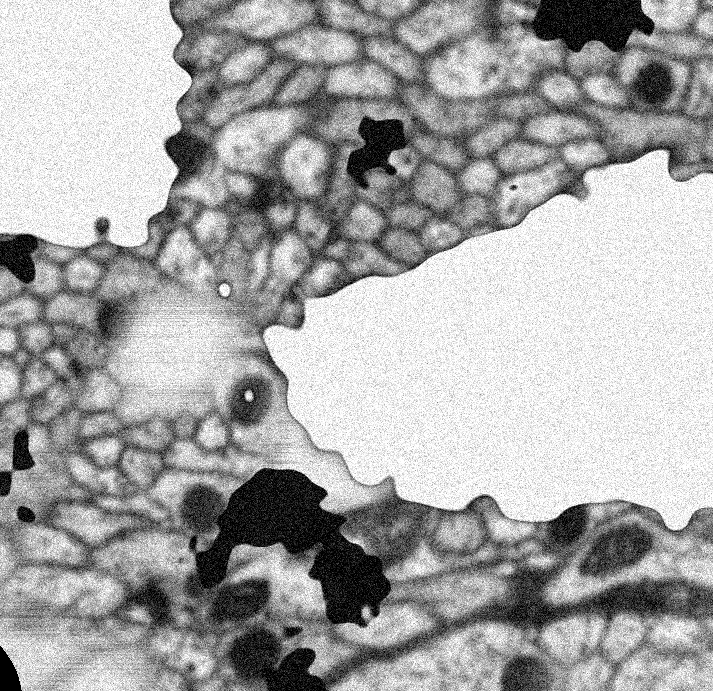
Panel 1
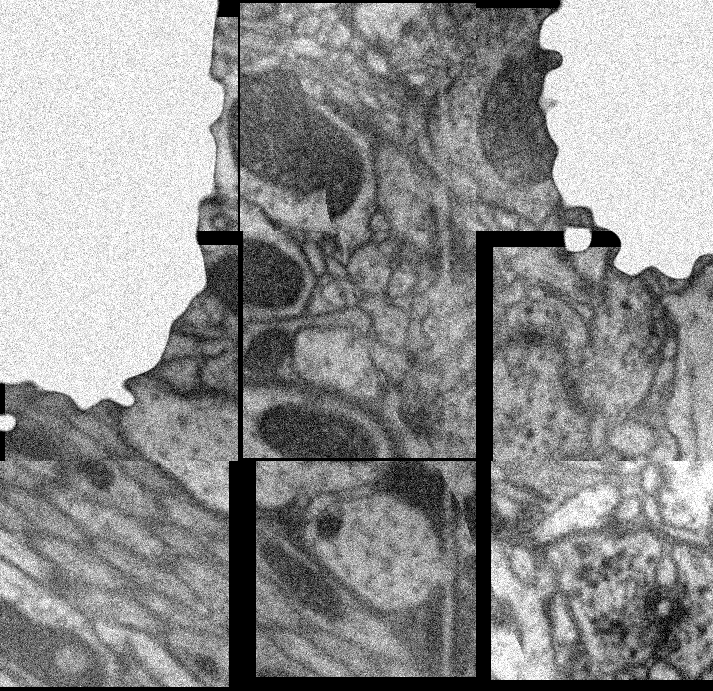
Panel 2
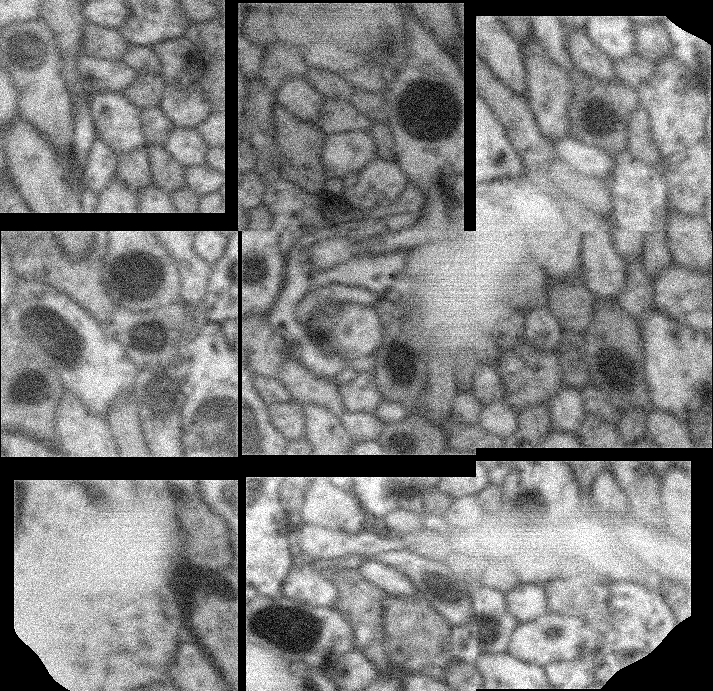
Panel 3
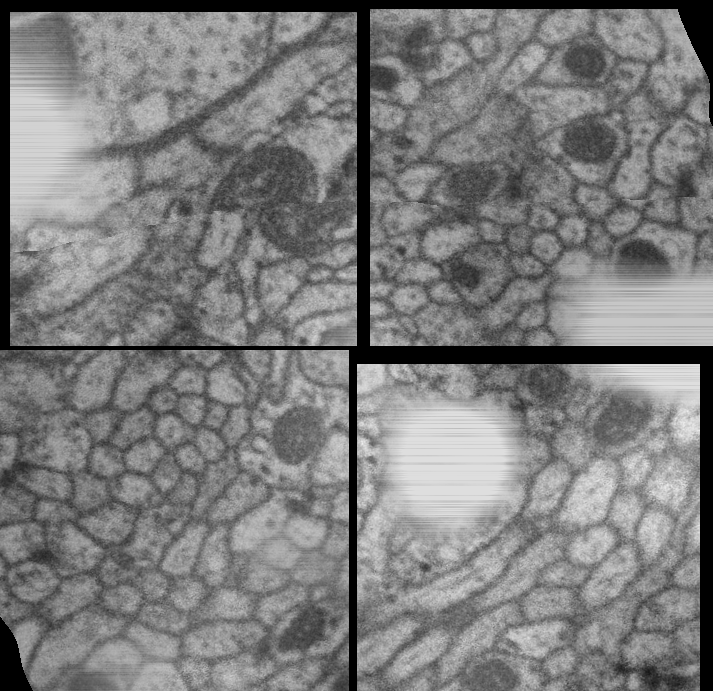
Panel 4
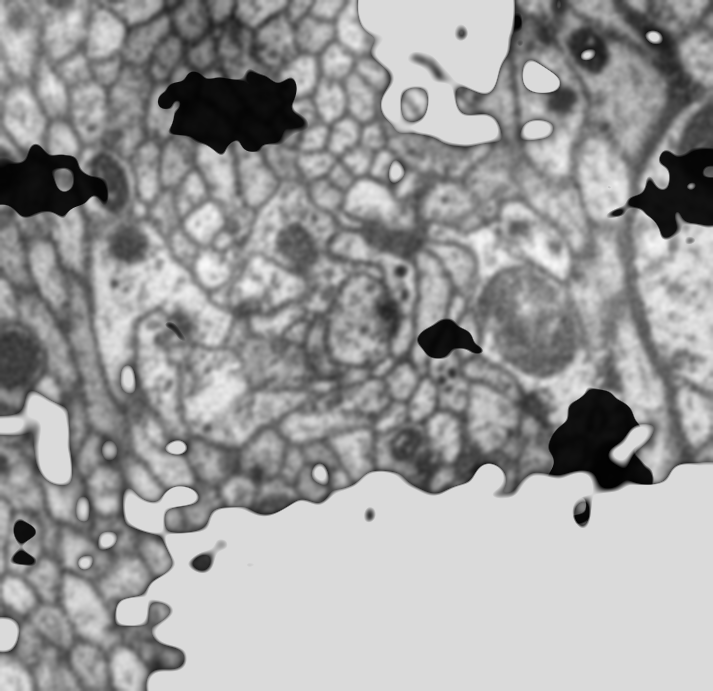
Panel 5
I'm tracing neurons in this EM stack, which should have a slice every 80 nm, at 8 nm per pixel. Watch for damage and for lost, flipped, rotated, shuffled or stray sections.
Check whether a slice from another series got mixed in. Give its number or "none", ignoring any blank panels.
2

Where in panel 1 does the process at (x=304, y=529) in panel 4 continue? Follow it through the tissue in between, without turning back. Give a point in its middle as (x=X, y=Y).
(x=181, y=259)

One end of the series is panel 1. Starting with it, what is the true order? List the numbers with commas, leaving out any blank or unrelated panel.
1, 3, 5, 4

